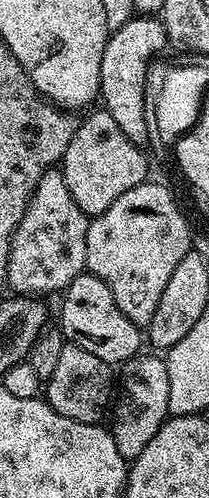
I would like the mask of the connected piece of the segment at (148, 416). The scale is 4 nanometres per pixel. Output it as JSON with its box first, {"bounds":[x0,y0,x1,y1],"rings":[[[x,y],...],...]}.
{"bounds":[109,354,169,462],"rings":[[[140,354],[122,365],[121,391],[110,417],[109,431],[113,434],[113,442],[117,442],[117,450],[121,450],[121,458],[128,462],[135,460],[153,442],[153,434],[161,430],[163,423],[169,418],[169,370],[167,361],[162,355]]]}

